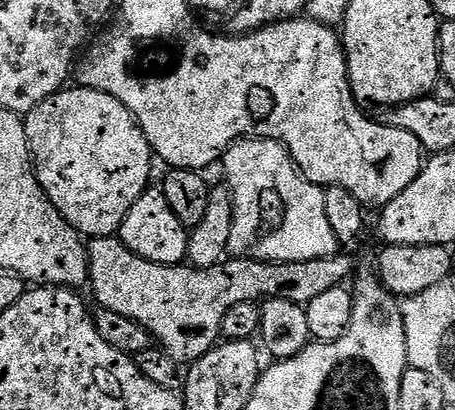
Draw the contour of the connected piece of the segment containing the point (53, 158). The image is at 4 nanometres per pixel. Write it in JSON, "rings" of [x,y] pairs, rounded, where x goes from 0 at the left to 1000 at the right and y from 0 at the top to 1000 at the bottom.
{"rings":[[[169,212],[171,217],[138,215],[134,222],[116,227],[105,241],[97,241],[66,276],[55,278],[53,302],[57,307],[57,337],[66,351],[66,380],[75,398],[75,417],[84,427],[84,441],[92,461],[105,476],[105,485],[141,524],[141,534],[152,539],[165,559],[189,573],[251,573],[268,556],[268,537],[290,515],[290,495],[308,485],[308,476],[332,449],[330,441],[330,380],[334,366],[330,351],[321,346],[321,332],[312,327],[312,312],[295,293],[295,283],[255,241],[244,227],[231,227],[218,217],[196,212]]]}

